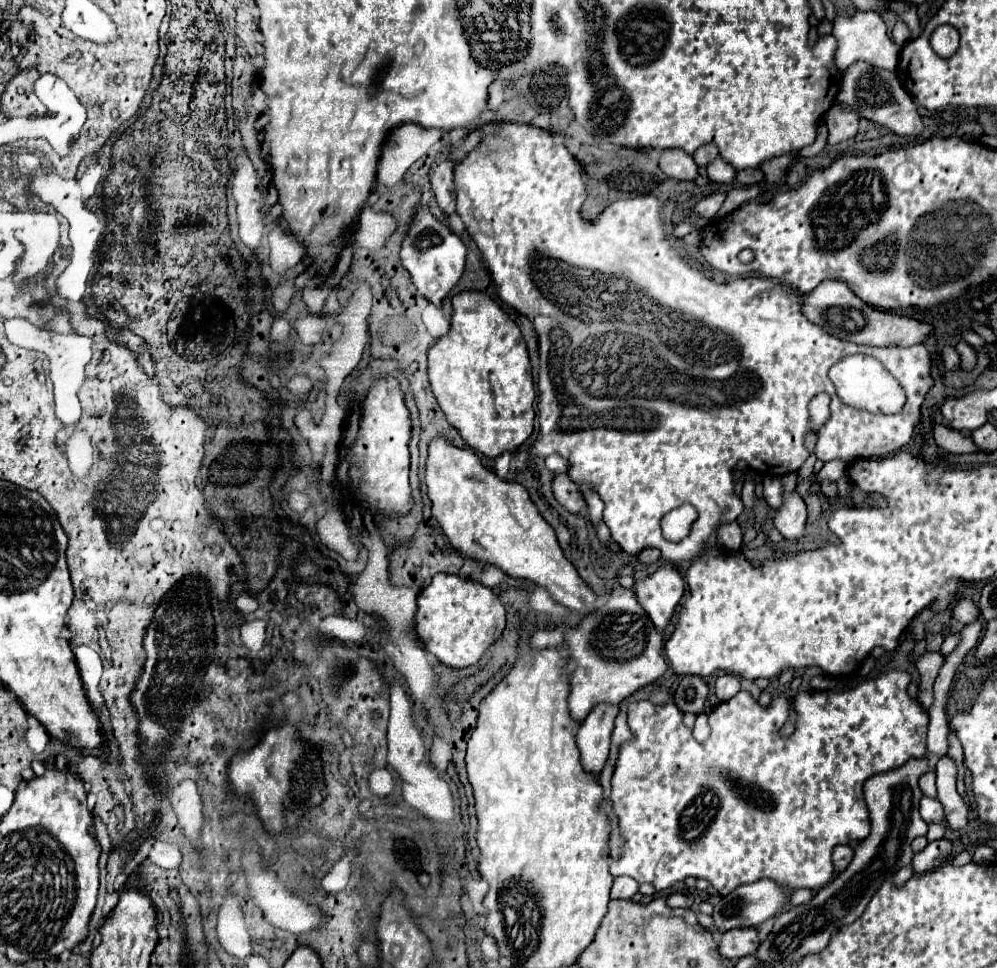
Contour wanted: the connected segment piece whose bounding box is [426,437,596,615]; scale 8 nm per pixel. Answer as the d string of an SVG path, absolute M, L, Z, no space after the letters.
M438 437L430 443L430 453L426 461L426 485L428 497L432 501L432 515L440 523L442 533L448 537L450 545L460 551L464 557L474 559L484 565L494 565L510 577L528 579L540 587L544 587L554 601L586 615L596 603L596 593L580 579L574 565L564 557L554 529L542 519L536 505L530 501L528 491L520 483L510 483L496 477L490 469L486 469L472 449L458 449L450 445L444 437Z

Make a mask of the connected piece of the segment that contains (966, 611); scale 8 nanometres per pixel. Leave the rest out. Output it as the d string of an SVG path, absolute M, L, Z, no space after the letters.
M960 599L954 607L954 617L962 623L974 623L980 617L980 609L970 599Z

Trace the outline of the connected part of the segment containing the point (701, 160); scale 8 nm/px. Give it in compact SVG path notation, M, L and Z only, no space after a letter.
M702 145L700 149L696 149L696 153L692 157L694 157L696 165L706 167L710 159L716 159L718 157L718 147L716 145Z

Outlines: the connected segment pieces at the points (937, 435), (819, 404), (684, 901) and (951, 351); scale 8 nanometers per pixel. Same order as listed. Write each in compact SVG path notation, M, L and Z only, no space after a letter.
M934 425L934 441L940 449L948 453L978 453L980 451L970 435L964 435L962 431L956 431L946 425Z
M818 393L808 409L810 409L810 429L820 429L820 425L824 425L824 421L830 417L830 409L828 409L830 397L826 393Z
M670 893L668 895L668 907L692 907L694 897L692 895L682 895L682 893Z
M946 347L946 349L942 351L942 359L944 359L946 369L950 369L950 371L960 369L960 355L958 355L958 351L956 351L954 347Z

